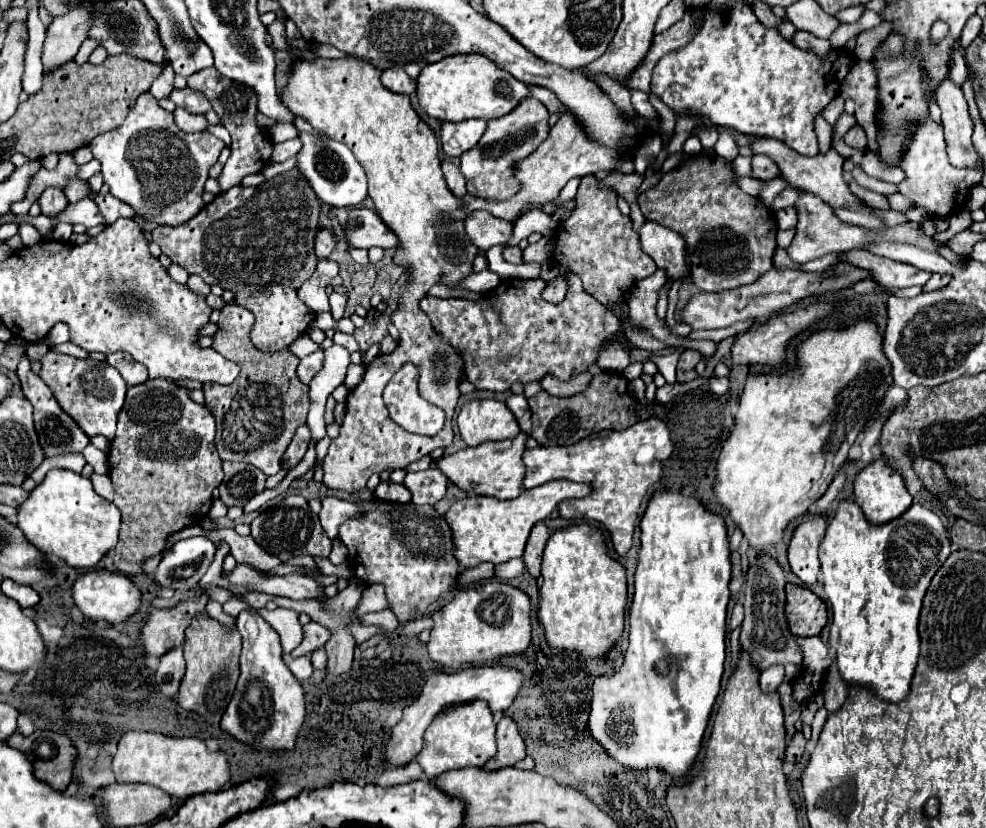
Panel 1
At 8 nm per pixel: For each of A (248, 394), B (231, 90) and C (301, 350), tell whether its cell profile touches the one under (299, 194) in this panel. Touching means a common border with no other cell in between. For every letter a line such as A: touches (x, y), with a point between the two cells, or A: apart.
A: touches (252, 328)
B: touches (230, 188)
C: touches (297, 337)

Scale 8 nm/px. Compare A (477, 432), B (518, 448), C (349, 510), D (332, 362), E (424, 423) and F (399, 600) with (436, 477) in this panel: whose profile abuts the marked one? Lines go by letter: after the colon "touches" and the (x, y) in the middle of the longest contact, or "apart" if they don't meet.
A: apart
B: touches (443, 473)
C: apart
D: apart
E: apart
F: touches (421, 504)

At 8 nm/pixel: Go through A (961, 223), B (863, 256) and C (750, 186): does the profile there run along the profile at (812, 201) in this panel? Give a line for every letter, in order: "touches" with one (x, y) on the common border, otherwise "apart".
A: touches (939, 241)
B: touches (854, 248)
C: apart

